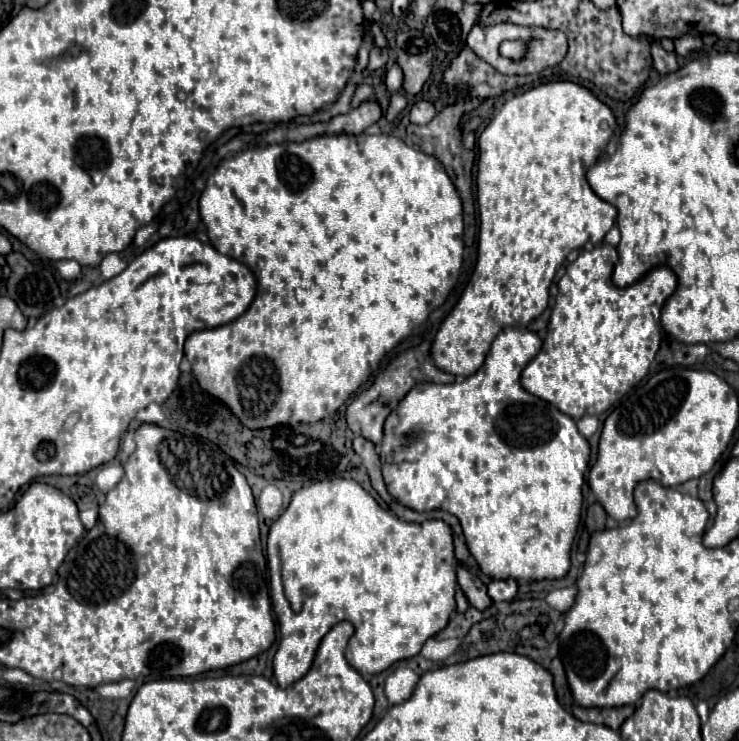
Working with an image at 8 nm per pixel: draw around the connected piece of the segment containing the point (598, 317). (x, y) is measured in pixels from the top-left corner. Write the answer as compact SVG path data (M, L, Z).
M600 245L580 253L566 267L566 273L558 281L556 305L552 309L542 351L522 371L522 387L526 391L556 405L560 411L576 419L604 413L648 375L650 363L660 347L660 311L678 287L678 279L670 269L652 269L636 285L620 289L612 283L616 261L616 247Z

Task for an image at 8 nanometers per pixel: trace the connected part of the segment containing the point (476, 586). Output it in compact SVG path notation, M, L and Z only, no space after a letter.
M458 567L458 583L462 587L462 591L466 593L468 601L472 607L484 611L492 605L492 599L488 597L488 591L486 591L486 585L478 579L478 575L470 573L466 567Z

